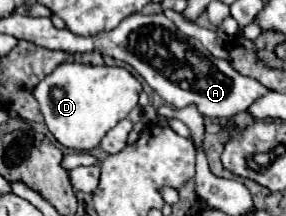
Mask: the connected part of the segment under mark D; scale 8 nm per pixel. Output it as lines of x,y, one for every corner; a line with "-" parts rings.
63,63
43,81
39,81
31,93
39,101
39,109
45,117
47,129
63,147
69,147
75,151
93,151
101,143
101,139
107,135
107,131
113,129
121,119
125,119
129,111
137,105
141,83
123,67
107,67
107,65
93,67
93,65
81,65
81,63

